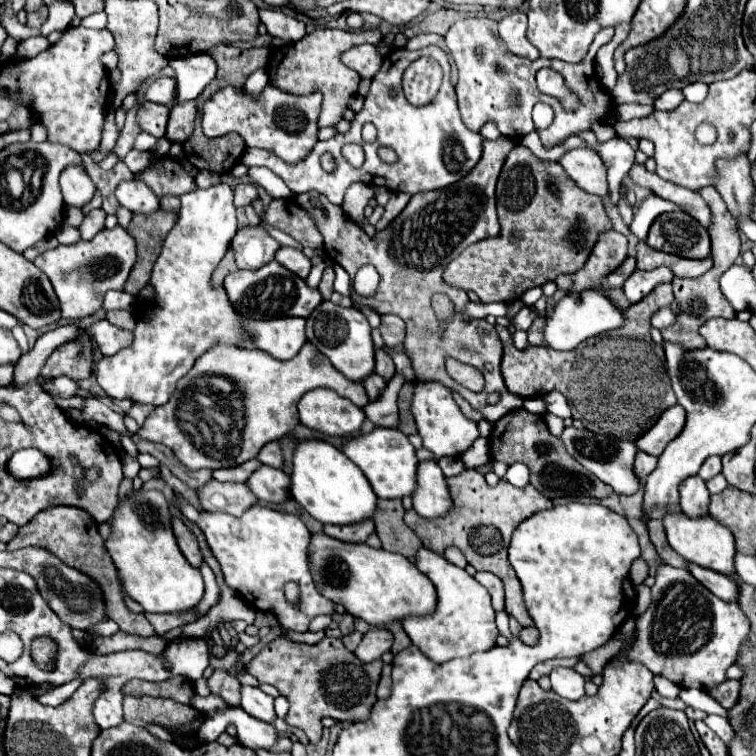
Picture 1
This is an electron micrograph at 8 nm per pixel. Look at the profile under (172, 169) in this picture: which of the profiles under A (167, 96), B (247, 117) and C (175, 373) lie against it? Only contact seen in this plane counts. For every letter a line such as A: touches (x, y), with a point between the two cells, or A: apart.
A: apart
B: apart
C: touches (187, 191)

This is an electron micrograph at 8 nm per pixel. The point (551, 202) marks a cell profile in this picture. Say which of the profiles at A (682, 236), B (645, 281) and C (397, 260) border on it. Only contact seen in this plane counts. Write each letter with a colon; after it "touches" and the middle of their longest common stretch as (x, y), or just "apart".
A: apart
B: apart
C: touches (485, 237)

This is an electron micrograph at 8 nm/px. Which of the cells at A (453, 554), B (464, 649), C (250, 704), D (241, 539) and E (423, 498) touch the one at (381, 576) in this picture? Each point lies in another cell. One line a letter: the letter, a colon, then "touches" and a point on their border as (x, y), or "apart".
A: apart
B: touches (435, 592)
C: apart
D: touches (312, 576)
E: apart

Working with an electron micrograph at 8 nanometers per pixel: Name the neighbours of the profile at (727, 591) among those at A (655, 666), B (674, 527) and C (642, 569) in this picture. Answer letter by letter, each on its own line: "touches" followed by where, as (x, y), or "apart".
A: touches (706, 587)
B: touches (708, 567)
C: apart

